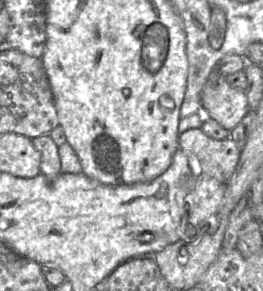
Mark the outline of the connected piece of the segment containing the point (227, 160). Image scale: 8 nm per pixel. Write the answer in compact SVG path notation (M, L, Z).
M201 128L188 129L179 134L178 145L179 149L188 157L189 166L196 175L203 172L221 183L228 182L238 164L241 153L241 150L231 138L216 140L207 136Z

